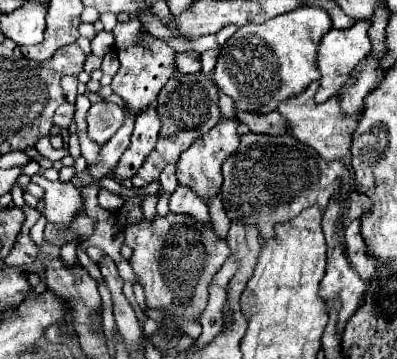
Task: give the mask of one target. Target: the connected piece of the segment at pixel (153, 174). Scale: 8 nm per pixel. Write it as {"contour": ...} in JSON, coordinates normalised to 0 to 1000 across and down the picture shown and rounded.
{"contour":[[[441,201],[436,217],[406,245],[401,273],[395,273],[395,312],[406,329],[406,362],[401,362],[401,390],[390,418],[370,435],[365,457],[350,468],[350,479],[330,496],[335,524],[360,524],[375,507],[395,501],[411,462],[426,451],[446,451],[451,429],[471,418],[491,384],[516,373],[516,362],[537,357],[552,334],[552,301],[547,301],[547,240],[521,206],[456,206]]]}

